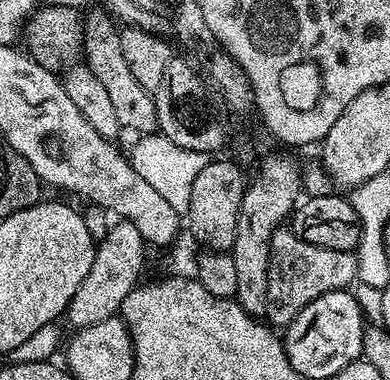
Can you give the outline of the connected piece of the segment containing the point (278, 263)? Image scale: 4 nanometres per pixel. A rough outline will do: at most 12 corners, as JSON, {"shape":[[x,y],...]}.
{"shape":[[272,233],[267,321],[286,328],[310,300],[348,290],[353,251]]}

